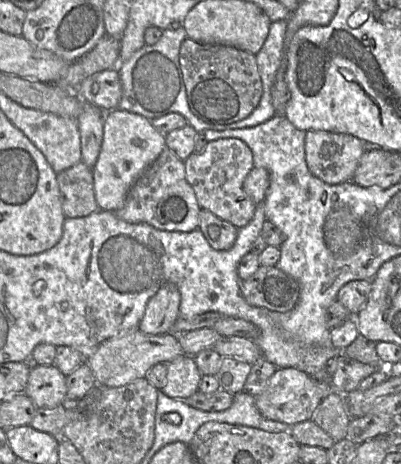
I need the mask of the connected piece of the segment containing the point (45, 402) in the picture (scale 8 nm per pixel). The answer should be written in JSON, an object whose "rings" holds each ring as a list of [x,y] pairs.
{"rings":[[[31,365],[24,393],[37,408],[54,408],[66,403],[66,376],[53,365]]]}

